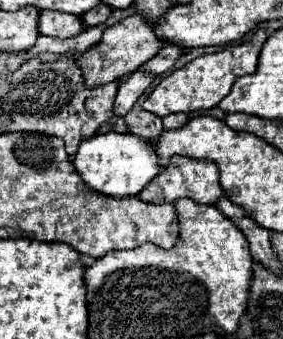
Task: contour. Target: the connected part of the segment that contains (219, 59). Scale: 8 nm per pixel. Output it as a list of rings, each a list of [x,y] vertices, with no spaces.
[[[259,28],[253,38],[245,44],[237,44],[231,48],[225,48],[221,52],[213,52],[213,54],[205,54],[195,58],[193,62],[189,62],[187,66],[171,72],[169,76],[165,76],[155,88],[153,92],[147,96],[147,100],[143,102],[143,108],[147,112],[153,112],[157,116],[167,116],[167,114],[177,114],[177,112],[195,112],[195,110],[209,110],[213,106],[217,106],[221,102],[221,98],[225,98],[233,86],[233,82],[245,74],[253,74],[257,68],[257,58],[261,52],[261,46],[267,40],[267,32],[263,28]]]

